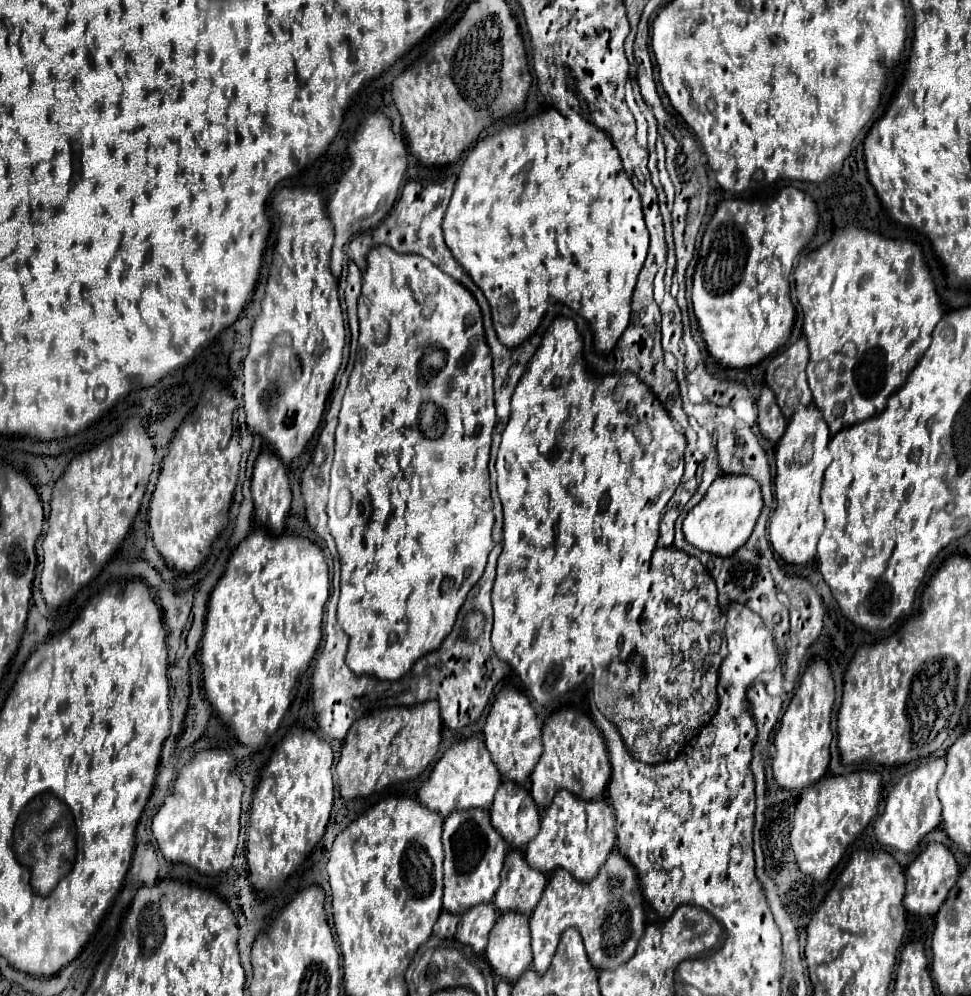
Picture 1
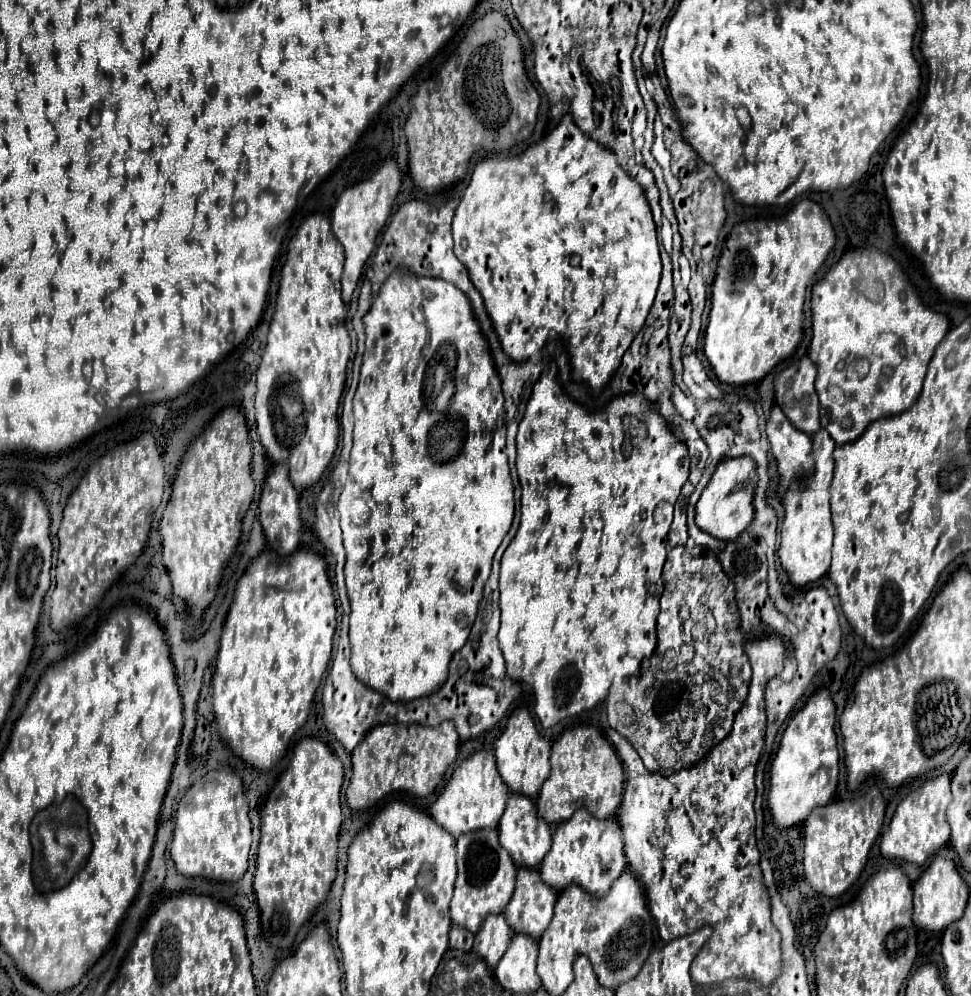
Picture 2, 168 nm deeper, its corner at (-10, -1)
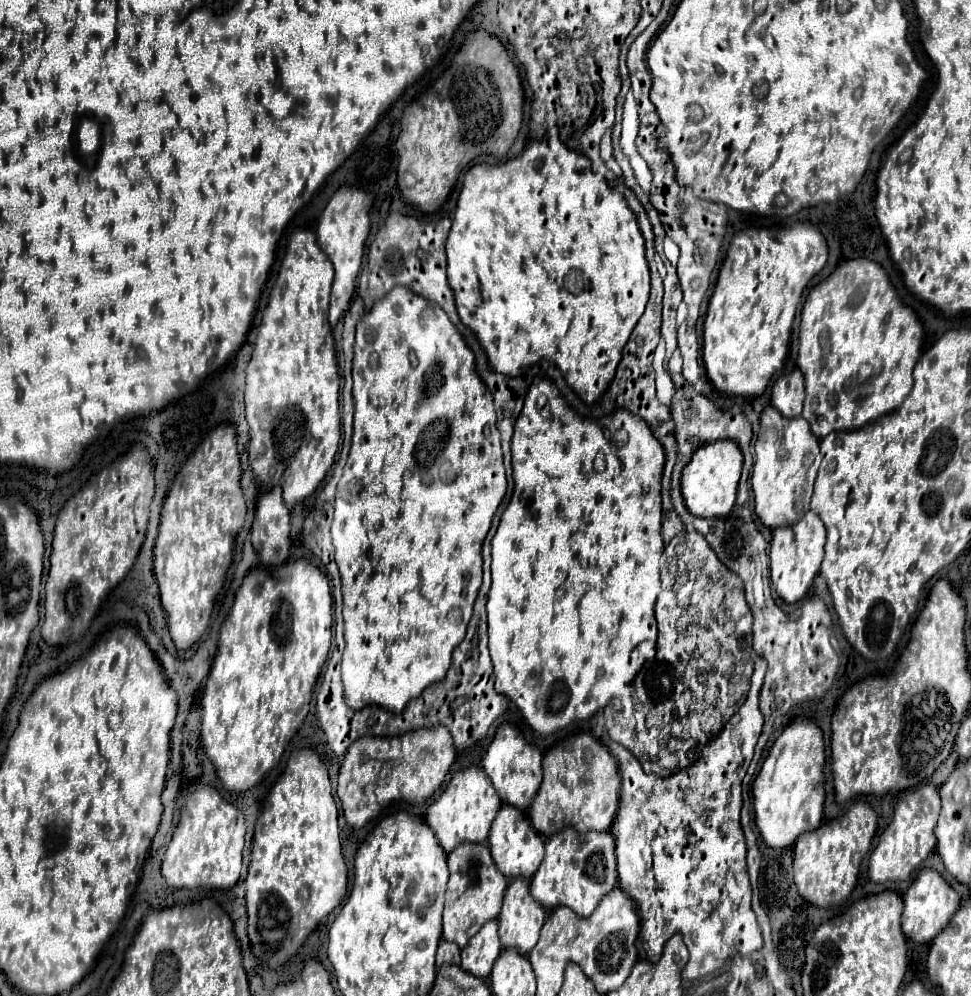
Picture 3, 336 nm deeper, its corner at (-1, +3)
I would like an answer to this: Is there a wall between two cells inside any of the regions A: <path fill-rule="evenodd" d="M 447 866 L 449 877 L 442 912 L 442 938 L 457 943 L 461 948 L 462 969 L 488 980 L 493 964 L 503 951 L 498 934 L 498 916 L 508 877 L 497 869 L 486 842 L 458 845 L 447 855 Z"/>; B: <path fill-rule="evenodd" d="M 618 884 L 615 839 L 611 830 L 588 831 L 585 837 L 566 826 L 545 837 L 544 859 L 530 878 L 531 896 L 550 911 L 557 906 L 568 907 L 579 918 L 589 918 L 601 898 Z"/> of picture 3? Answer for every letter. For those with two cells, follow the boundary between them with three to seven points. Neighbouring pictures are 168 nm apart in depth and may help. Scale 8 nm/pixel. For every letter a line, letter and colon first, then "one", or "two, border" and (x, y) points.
A: two, border (497, 920), (491, 918), (462, 948)
B: one

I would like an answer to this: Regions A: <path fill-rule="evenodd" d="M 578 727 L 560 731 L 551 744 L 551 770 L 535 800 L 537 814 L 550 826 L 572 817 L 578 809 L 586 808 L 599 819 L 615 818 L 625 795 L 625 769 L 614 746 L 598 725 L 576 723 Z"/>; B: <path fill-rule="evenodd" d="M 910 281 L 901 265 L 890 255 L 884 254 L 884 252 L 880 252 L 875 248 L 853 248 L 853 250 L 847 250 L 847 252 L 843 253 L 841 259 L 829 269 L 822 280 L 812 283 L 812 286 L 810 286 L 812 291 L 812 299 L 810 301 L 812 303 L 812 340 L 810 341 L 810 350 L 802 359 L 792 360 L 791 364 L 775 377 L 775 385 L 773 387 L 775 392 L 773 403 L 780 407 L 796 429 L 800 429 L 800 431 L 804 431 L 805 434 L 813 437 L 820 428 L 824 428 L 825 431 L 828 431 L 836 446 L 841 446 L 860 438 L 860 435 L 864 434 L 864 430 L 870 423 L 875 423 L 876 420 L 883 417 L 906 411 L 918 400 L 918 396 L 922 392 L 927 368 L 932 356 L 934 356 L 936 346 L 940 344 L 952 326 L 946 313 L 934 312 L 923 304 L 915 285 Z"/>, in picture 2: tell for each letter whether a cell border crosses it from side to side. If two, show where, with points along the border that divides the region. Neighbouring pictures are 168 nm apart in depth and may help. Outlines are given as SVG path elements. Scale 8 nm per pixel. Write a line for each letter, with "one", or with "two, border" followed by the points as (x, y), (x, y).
A: one
B: two, border (807, 355), (815, 366), (816, 371), (814, 388), (818, 397), (819, 425), (821, 427)

